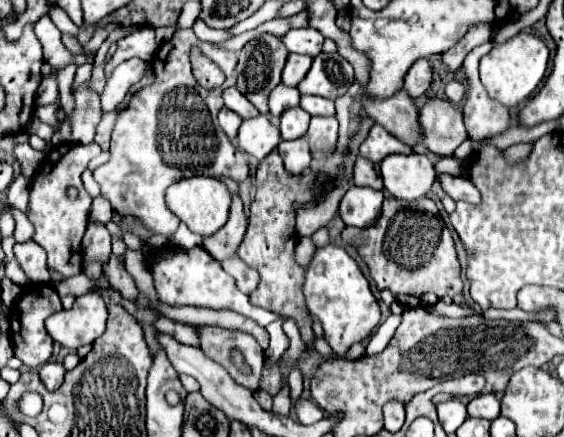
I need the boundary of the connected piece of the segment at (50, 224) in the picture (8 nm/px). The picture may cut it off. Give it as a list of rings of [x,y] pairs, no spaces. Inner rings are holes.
[[[96,143],[90,145],[56,145],[52,147],[46,155],[44,161],[40,163],[32,185],[30,185],[30,201],[28,201],[28,219],[34,225],[34,235],[32,241],[44,247],[48,255],[48,269],[60,273],[62,277],[72,277],[82,271],[82,235],[88,225],[88,215],[90,215],[90,203],[92,197],[86,193],[82,185],[82,171],[86,169],[88,161],[92,157],[100,155],[100,147]],[[74,185],[80,193],[74,201],[66,197],[66,187]]]

